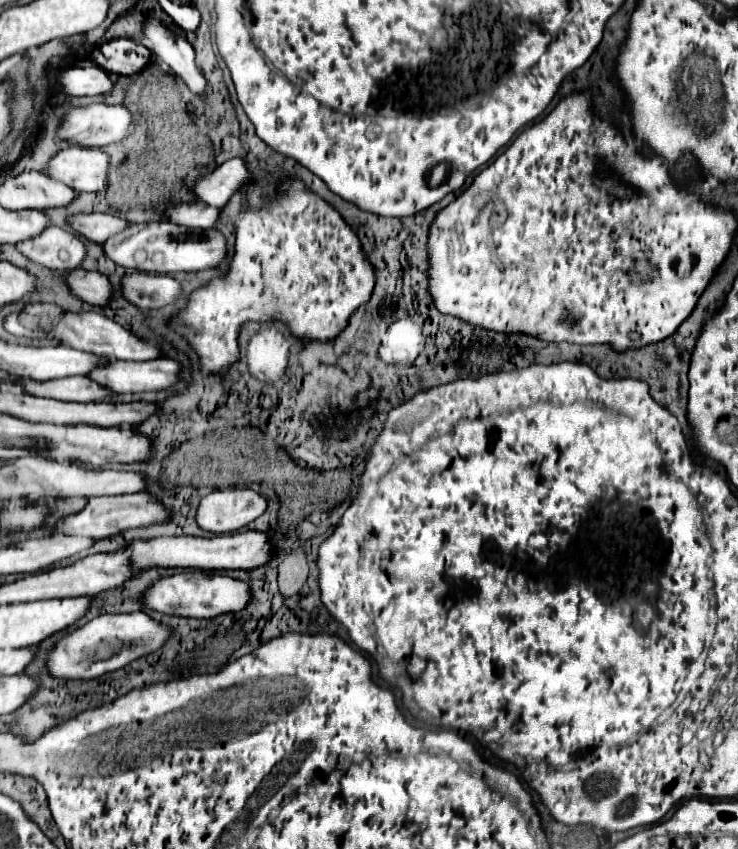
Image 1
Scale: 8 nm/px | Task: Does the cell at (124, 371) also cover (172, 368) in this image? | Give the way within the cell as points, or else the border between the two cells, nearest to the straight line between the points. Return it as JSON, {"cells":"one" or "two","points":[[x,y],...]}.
{"cells":"one","points":[[163,366]]}

